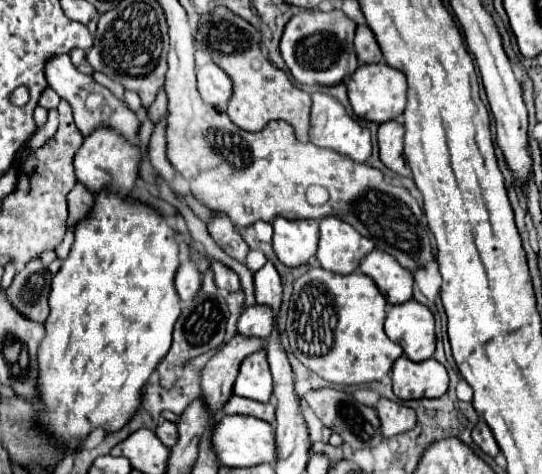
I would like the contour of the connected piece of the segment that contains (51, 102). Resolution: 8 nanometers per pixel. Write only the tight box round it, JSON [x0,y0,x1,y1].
[39,88,61,110]

